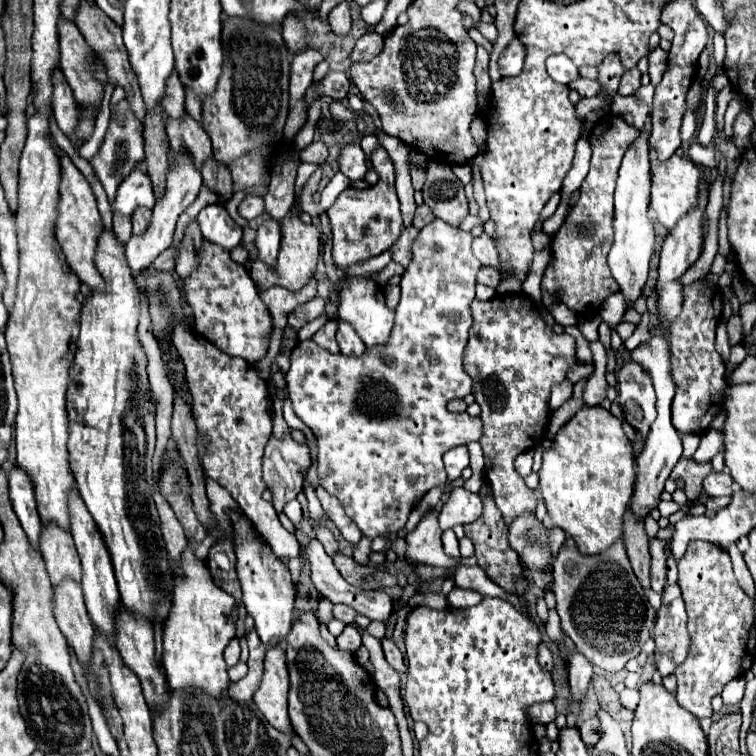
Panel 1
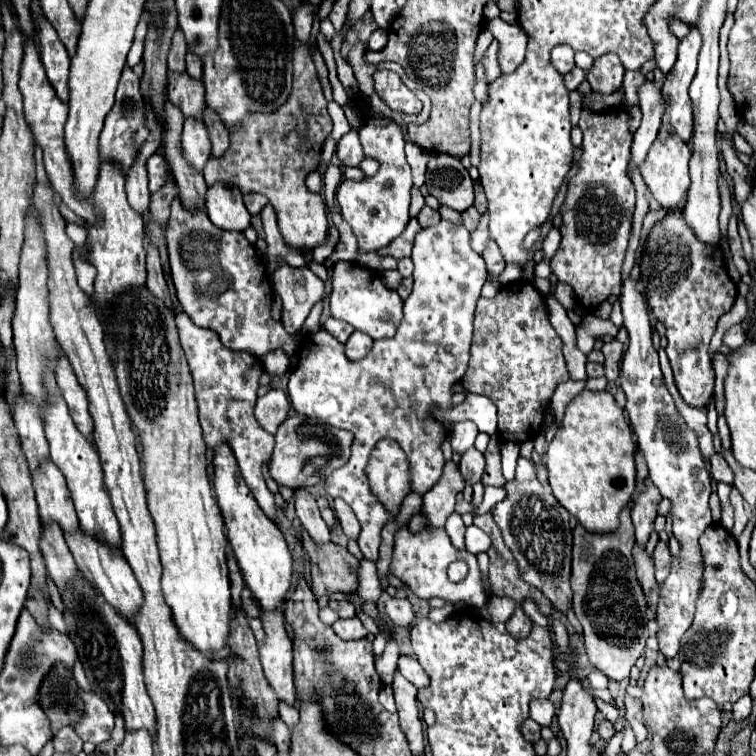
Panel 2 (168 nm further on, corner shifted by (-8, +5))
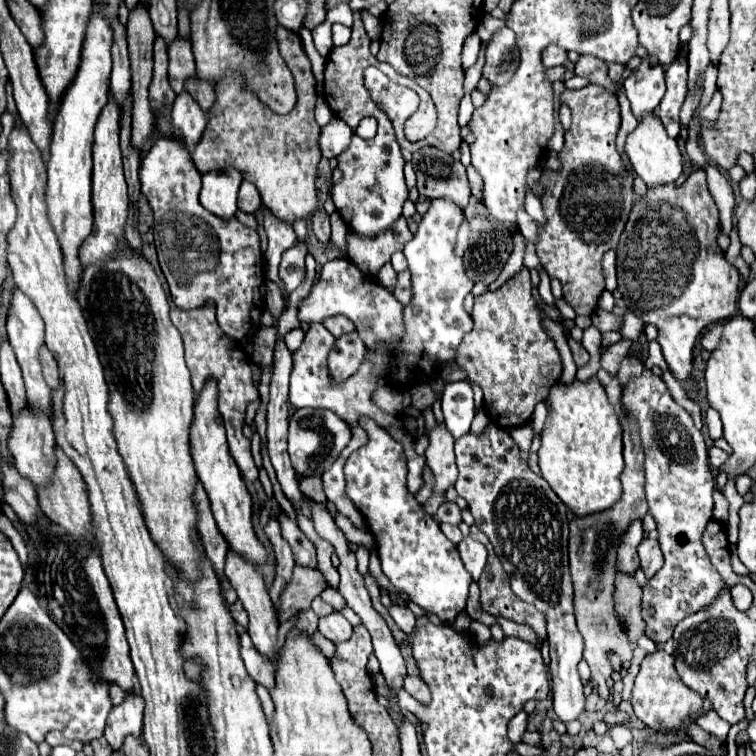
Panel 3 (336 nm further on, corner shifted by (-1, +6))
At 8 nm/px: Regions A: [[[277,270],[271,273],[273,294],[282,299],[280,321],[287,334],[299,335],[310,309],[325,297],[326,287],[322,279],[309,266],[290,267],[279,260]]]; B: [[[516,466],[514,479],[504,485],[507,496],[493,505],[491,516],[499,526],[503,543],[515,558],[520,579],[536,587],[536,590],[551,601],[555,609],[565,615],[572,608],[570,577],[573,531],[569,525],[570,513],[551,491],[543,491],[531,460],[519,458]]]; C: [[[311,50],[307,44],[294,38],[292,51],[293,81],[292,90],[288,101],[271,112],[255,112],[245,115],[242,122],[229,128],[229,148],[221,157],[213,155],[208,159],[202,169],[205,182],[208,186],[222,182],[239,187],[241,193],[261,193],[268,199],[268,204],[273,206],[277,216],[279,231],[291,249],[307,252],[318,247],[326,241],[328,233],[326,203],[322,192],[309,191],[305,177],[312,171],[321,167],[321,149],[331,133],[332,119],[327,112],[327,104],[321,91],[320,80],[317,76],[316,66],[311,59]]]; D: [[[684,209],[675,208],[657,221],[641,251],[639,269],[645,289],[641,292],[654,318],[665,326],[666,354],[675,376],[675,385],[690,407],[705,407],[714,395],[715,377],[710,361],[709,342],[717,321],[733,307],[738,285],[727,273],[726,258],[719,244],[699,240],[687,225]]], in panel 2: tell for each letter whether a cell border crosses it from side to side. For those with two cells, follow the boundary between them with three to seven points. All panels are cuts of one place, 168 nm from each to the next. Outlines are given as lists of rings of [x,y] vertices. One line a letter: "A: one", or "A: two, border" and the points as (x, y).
A: one
B: one
C: one
D: one

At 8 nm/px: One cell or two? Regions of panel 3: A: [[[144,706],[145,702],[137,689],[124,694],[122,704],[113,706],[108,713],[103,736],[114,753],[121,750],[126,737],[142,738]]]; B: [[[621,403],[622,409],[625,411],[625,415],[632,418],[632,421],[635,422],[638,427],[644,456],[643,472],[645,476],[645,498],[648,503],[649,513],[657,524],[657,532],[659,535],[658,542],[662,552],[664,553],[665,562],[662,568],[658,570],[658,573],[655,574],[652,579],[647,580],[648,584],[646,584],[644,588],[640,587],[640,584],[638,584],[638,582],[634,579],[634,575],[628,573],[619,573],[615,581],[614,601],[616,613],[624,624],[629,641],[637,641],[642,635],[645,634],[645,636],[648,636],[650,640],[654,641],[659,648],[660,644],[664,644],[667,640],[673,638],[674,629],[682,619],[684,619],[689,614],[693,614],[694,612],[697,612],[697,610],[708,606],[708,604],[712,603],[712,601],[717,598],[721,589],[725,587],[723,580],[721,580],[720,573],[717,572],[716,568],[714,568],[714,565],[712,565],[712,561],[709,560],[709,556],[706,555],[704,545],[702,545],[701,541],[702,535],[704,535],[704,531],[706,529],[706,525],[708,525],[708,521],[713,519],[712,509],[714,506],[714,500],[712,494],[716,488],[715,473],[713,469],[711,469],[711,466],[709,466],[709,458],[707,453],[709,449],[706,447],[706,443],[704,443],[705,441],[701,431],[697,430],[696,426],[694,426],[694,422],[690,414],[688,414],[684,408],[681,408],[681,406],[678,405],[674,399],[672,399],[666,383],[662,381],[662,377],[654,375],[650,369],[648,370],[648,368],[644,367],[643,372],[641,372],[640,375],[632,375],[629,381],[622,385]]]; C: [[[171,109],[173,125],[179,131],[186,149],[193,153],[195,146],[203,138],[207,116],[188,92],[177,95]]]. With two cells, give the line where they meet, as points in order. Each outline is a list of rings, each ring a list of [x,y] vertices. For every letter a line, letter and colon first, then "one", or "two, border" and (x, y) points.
A: one
B: two, border (643, 588), (640, 598), (640, 612), (645, 625), (645, 633)
C: one

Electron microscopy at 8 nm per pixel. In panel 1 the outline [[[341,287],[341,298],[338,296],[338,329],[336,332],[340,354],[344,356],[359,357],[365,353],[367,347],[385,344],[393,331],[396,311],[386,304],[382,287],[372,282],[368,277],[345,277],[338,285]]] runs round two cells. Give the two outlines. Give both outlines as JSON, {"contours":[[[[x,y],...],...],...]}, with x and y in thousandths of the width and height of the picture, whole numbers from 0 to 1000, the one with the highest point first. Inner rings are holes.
{"contours":[[[[456,366],[447,377],[451,380],[451,394],[447,392],[447,423],[458,423],[467,430],[480,452],[491,460],[509,455],[520,438],[524,411],[511,402],[505,380],[487,366]]],[[[447,423],[444,448],[448,455],[450,468],[455,468],[459,472],[479,471],[487,459],[478,450],[467,430],[458,426],[458,423]]]]}

